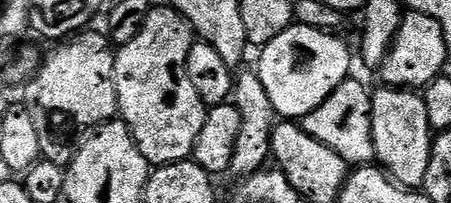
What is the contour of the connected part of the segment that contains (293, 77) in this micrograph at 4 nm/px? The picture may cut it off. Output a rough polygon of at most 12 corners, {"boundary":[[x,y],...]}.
{"boundary":[[293,23],[259,53],[277,117],[299,121],[342,81],[339,35]]}

